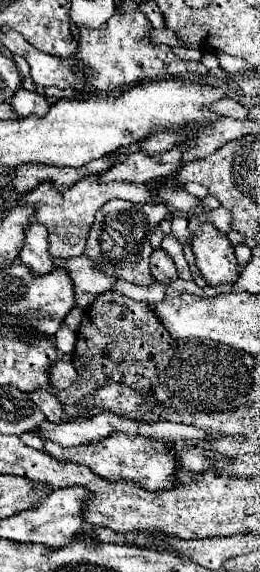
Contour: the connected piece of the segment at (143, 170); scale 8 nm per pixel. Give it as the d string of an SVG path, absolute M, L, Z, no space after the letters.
M173 148L169 152L147 156L143 152L133 152L125 160L121 160L117 166L103 172L99 178L101 182L135 182L145 184L153 178L163 178L175 172L175 168L181 162L181 148Z

